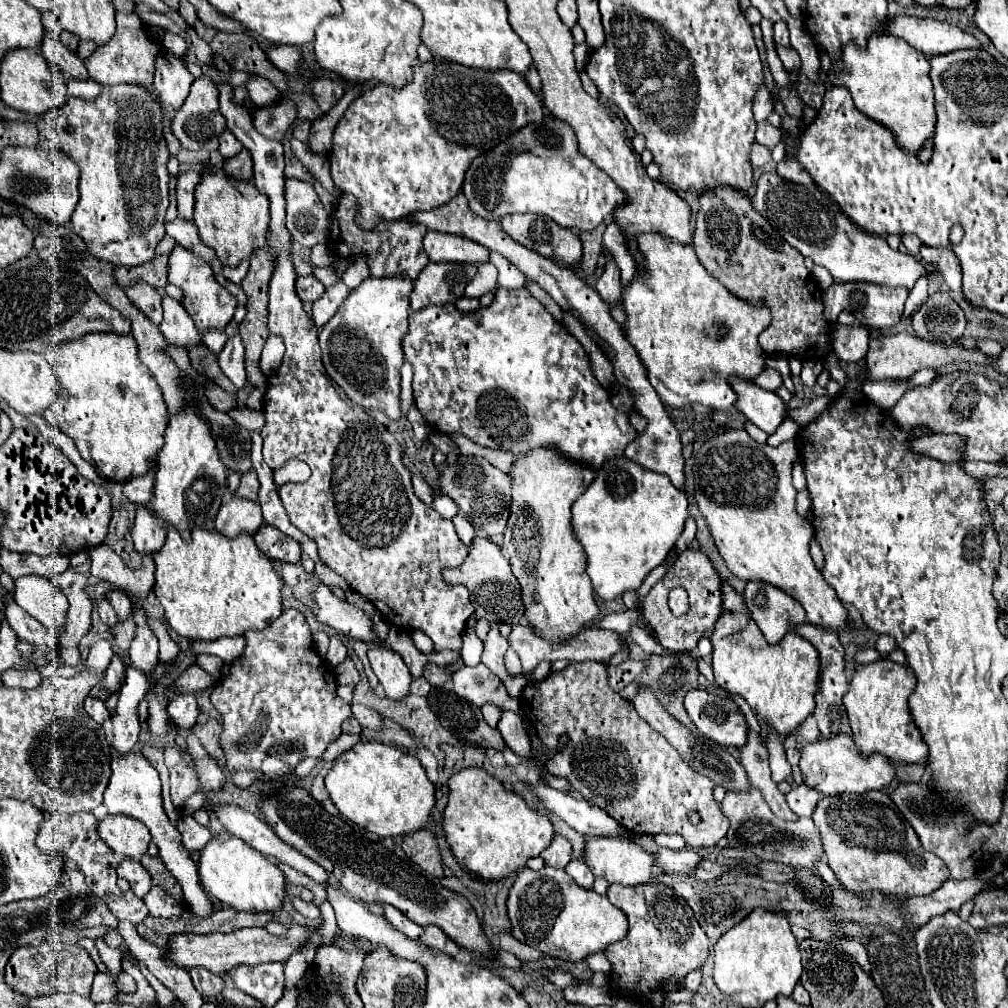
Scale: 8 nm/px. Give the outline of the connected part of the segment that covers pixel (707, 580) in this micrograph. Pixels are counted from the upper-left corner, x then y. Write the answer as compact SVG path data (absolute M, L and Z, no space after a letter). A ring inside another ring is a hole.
M686 549L678 555L676 565L664 575L664 579L660 579L648 591L648 595L642 601L642 609L644 609L644 613L642 613L644 623L646 623L648 631L652 633L652 637L660 645L664 645L666 649L672 649L672 651L694 651L702 637L712 635L712 627L716 625L716 619L720 619L720 611L722 611L722 579L720 579L720 573L706 553ZM674 587L682 587L688 593L690 609L680 617L676 617L668 607L668 593Z

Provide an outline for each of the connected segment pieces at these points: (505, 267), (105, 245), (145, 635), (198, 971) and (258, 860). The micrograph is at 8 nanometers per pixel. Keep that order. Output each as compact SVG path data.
M490 251L490 261L498 267L498 287L504 289L518 289L526 285L524 273L520 273L506 257L502 257L496 251Z
M104 85L104 91L92 103L68 97L68 103L64 107L52 109L50 113L40 117L38 129L40 129L40 145L38 147L42 147L46 153L50 153L52 159L60 157L60 151L64 151L80 167L80 201L78 201L78 207L74 211L74 215L72 215L72 225L74 225L74 231L84 239L88 251L92 251L92 255L96 255L98 259L110 261L114 267L136 267L140 263L148 263L148 259L154 257L156 243L164 237L164 215L166 215L166 207L168 207L168 177L170 177L170 173L166 169L168 149L166 149L166 141L162 137L162 113L160 113L160 107L150 99L150 95L142 87L134 87L134 85L108 87L108 85Z
M140 609L138 615L134 615L134 621L138 625L138 631L130 647L130 665L142 669L144 675L152 675L152 669L158 663L158 639L146 625L144 609Z
M192 967L188 973L190 973L190 977L192 977L194 987L198 989L198 993L200 993L206 1001L220 999L220 991L224 989L224 981L222 981L220 975L210 973L210 971L202 969L202 967Z
M238 837L212 839L200 853L198 861L200 883L206 893L220 901L224 907L232 907L236 911L248 913L274 913L282 911L286 899L286 881L284 873L256 849L248 847Z

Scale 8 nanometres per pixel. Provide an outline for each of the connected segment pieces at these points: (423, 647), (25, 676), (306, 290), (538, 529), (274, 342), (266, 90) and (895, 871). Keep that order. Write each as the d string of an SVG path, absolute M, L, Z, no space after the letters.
M412 631L410 633L410 639L414 641L414 645L416 645L418 651L422 651L422 653L432 653L434 651L432 649L432 641L422 631Z
M10 669L2 675L2 683L6 687L36 689L40 685L40 675L36 673L36 669Z
M298 277L298 279L296 279L296 293L298 293L298 297L300 297L302 301L314 303L316 299L322 297L324 291L326 291L326 289L324 289L324 285L322 285L318 279L312 279L312 277L308 277L308 279Z
M534 449L528 455L514 461L510 475L514 479L514 487L512 487L512 505L510 505L512 513L508 517L508 525L504 531L504 553L522 587L522 601L526 609L524 617L528 619L528 625L544 641L562 645L572 641L590 623L600 619L600 607L596 605L594 591L584 569L586 567L584 551L580 549L580 545L574 541L570 533L570 519L572 519L570 509L574 501L580 495L584 495L584 491L592 483L594 471L590 467L576 465L568 459L562 459L560 455L556 455L556 451Z
M270 335L264 351L262 351L262 371L266 375L272 375L272 371L276 371L282 363L282 355L284 355L284 339L280 335Z
M250 75L248 83L246 83L246 91L248 91L248 99L254 103L254 107L266 107L280 97L280 91L268 79L264 79L260 75Z
M868 791L862 795L824 797L816 805L812 819L820 831L820 839L822 839L822 847L824 847L828 865L848 893L864 897L866 893L880 891L886 897L890 897L892 901L902 903L916 895L924 895L924 897L932 895L950 877L950 871L946 869L944 861L940 857L932 855L930 851L924 851L912 825L900 815L896 803L884 791Z

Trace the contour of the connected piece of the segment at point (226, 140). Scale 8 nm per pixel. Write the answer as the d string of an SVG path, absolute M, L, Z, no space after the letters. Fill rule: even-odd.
M224 131L222 137L220 137L220 153L222 153L222 157L230 159L232 155L236 155L240 151L242 151L242 143L230 131Z

